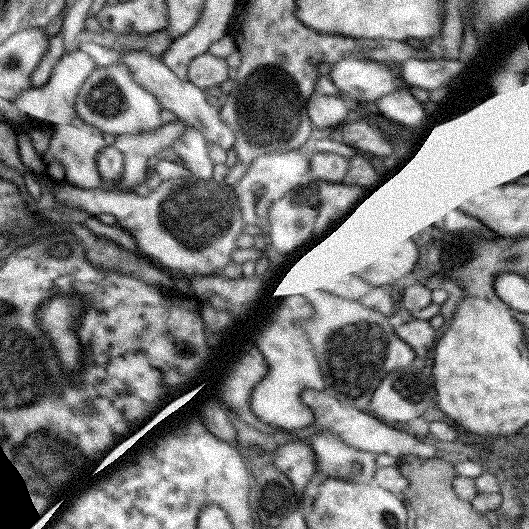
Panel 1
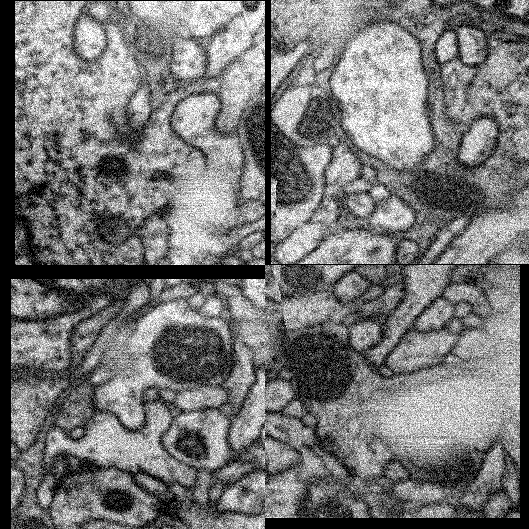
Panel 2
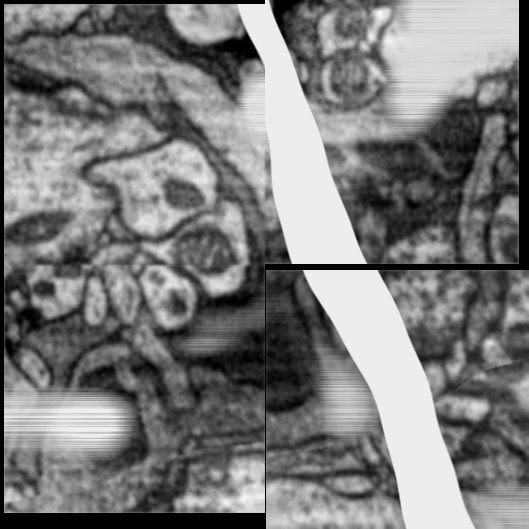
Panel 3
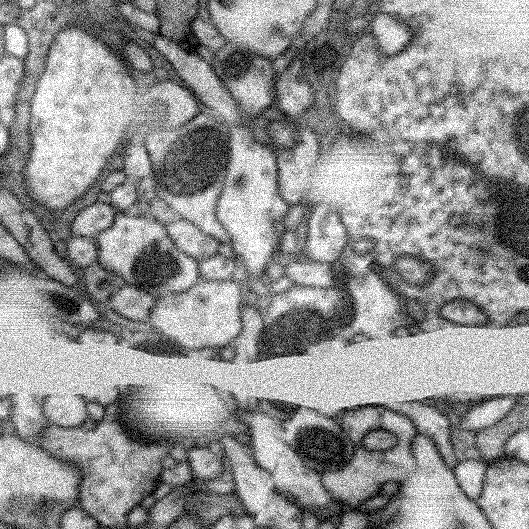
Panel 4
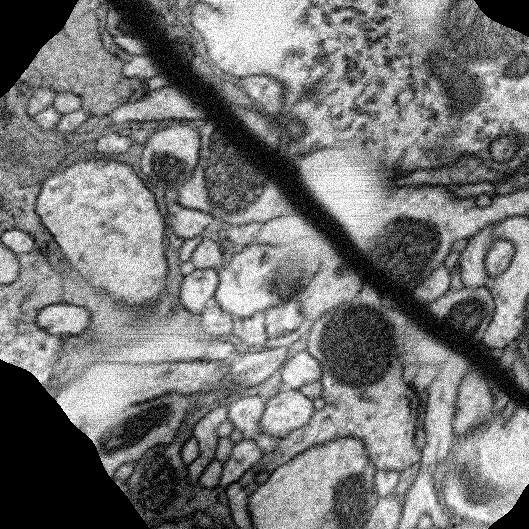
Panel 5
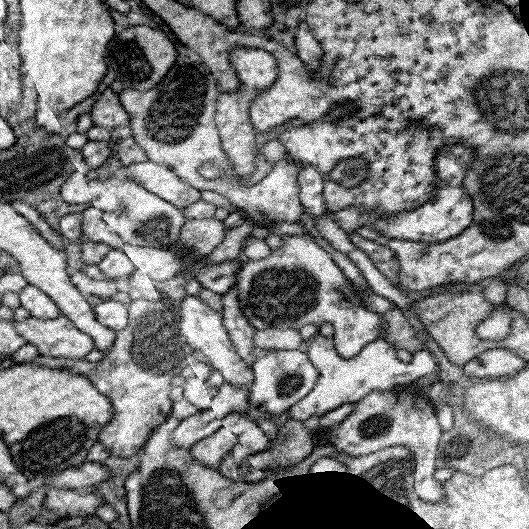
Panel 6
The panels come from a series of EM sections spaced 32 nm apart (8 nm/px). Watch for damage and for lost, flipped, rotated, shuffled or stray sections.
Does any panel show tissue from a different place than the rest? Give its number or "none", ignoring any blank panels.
3

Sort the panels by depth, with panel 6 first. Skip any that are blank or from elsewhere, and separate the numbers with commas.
6, 2, 1, 5, 4

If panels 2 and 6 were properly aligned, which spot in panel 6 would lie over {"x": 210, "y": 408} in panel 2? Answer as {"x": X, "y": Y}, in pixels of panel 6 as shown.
{"x": 268, "y": 348}

